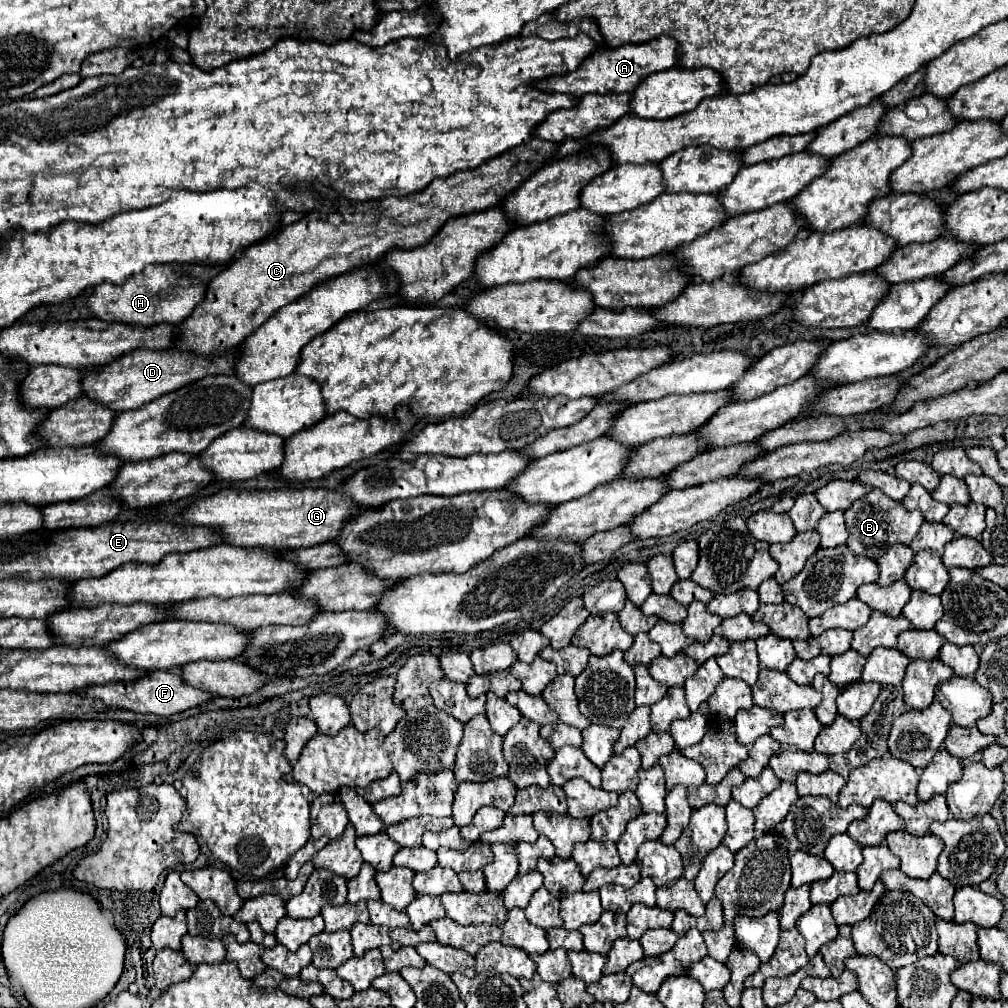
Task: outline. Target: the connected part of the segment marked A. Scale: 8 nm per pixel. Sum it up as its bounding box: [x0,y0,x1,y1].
[537,36,677,98]

